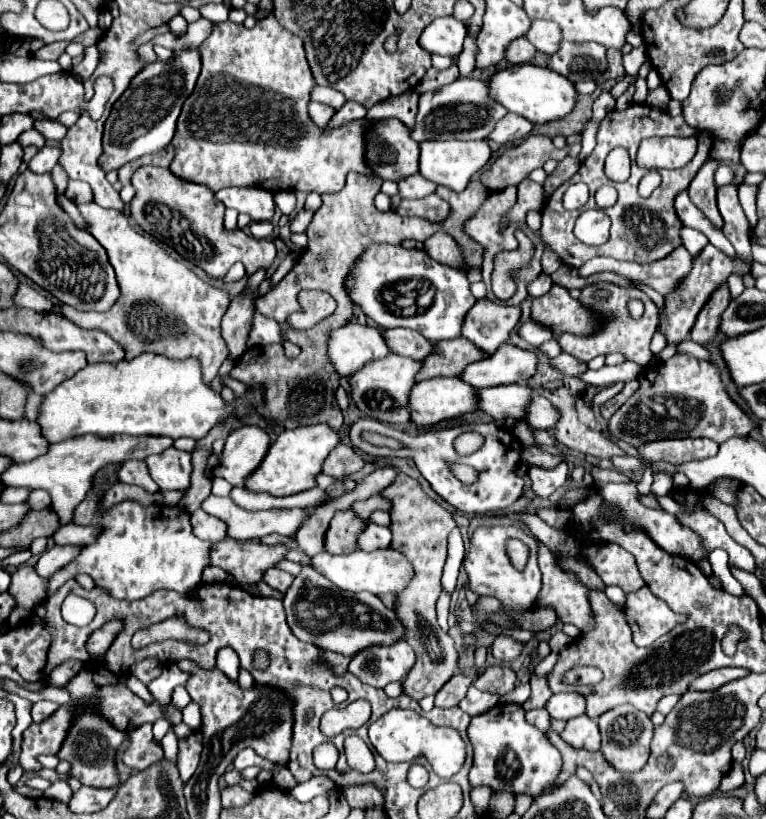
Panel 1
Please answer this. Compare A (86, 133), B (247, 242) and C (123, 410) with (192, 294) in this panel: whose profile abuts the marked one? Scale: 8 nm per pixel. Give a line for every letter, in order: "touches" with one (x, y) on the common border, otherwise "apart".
A: touches (107, 207)
B: touches (149, 235)
C: touches (174, 359)

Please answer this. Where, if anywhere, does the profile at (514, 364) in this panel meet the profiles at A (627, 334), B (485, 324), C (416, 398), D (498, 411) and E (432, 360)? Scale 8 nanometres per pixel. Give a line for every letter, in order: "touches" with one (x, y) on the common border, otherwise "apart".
A: apart
B: touches (496, 348)
C: touches (466, 382)
D: touches (500, 384)
E: touches (470, 363)

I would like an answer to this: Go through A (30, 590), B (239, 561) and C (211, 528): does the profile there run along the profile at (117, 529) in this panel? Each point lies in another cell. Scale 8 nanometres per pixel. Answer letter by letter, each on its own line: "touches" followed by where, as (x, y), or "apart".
A: touches (45, 588)
B: touches (209, 553)
C: touches (194, 532)

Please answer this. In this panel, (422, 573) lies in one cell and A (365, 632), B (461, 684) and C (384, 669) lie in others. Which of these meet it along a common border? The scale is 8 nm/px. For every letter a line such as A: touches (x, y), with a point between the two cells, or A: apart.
A: touches (399, 622)
B: touches (446, 682)
C: touches (414, 655)

